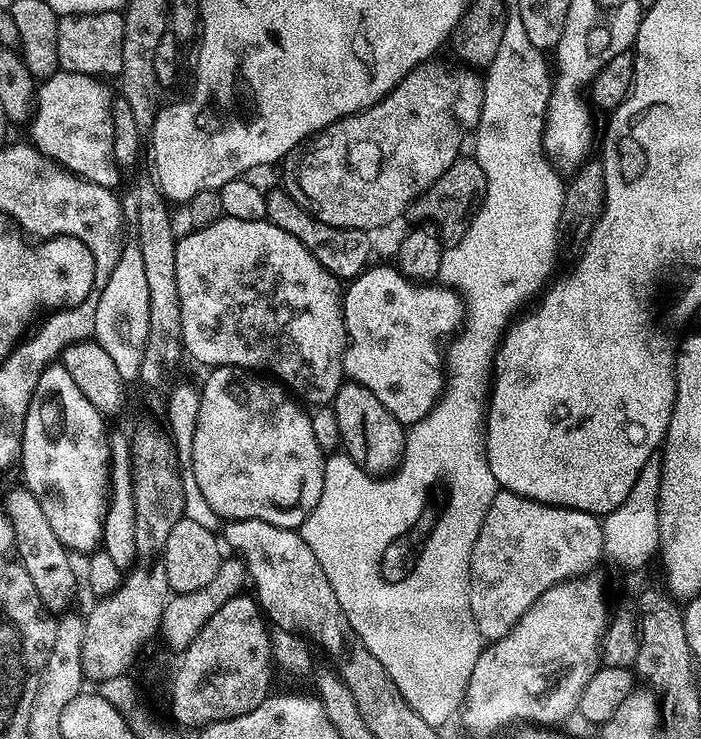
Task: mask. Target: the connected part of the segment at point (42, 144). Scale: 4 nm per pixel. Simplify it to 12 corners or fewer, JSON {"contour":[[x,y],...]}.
{"contour":[[58,71],[36,89],[31,143],[115,189],[113,93]]}

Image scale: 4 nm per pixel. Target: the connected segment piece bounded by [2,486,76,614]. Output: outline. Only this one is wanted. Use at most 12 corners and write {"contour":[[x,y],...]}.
{"contour":[[29,488],[4,496],[14,552],[49,612],[76,592],[69,548]]}

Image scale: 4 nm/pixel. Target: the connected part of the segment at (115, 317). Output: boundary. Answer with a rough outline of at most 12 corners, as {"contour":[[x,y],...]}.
{"contour":[[125,243],[100,291],[94,339],[125,382],[148,333],[142,250]]}

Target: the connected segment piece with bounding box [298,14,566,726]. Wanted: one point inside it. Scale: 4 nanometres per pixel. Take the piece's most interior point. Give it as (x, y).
(397, 549)

